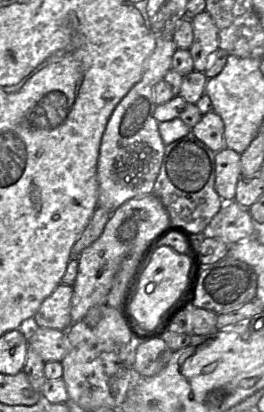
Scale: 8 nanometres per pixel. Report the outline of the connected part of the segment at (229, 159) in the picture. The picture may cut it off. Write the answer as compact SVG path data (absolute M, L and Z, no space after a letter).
M230 148L216 152L215 189L224 201L233 201L238 181L241 178L241 155Z

